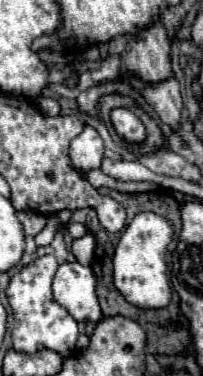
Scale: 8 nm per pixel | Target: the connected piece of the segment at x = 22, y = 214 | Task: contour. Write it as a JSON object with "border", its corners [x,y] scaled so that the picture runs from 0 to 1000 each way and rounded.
{"border":[[[99,559],[99,564],[79,564],[79,574],[108,590],[128,628],[177,628],[236,590],[227,569],[167,569],[167,559]]]}

